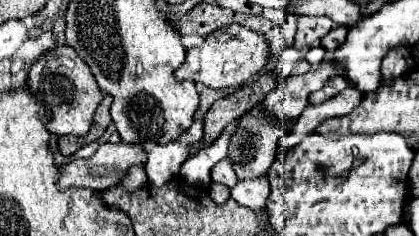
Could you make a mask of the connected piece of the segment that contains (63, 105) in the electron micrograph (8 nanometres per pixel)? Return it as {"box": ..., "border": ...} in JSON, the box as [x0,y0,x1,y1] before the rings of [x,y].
{"box":[27,46,103,136],"border":[[[59,46],[53,52],[41,56],[27,78],[27,84],[33,92],[39,92],[41,100],[51,106],[53,118],[49,120],[47,128],[55,136],[85,136],[93,122],[93,114],[101,104],[103,92],[97,86],[89,66],[79,58],[79,54],[71,46]]]}

